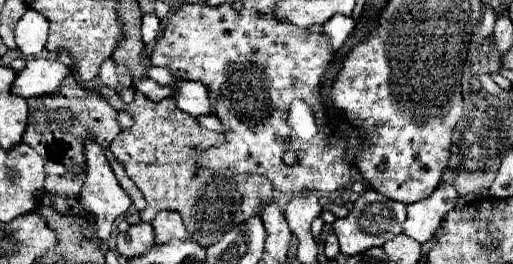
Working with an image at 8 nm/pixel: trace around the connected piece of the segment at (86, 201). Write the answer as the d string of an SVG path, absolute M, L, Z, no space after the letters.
M87 142L85 144L85 156L87 156L87 178L85 178L79 202L81 202L83 210L89 212L95 218L95 222L97 222L97 232L95 232L97 238L107 240L111 236L113 222L131 208L131 198L123 192L123 188L115 180L115 174L109 168L109 162L107 162L107 158L103 154L103 148L99 148L95 142Z

